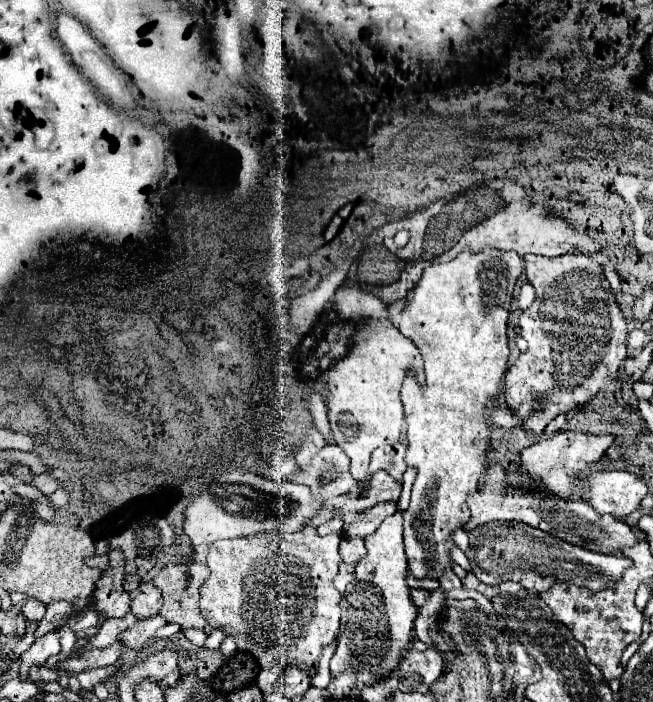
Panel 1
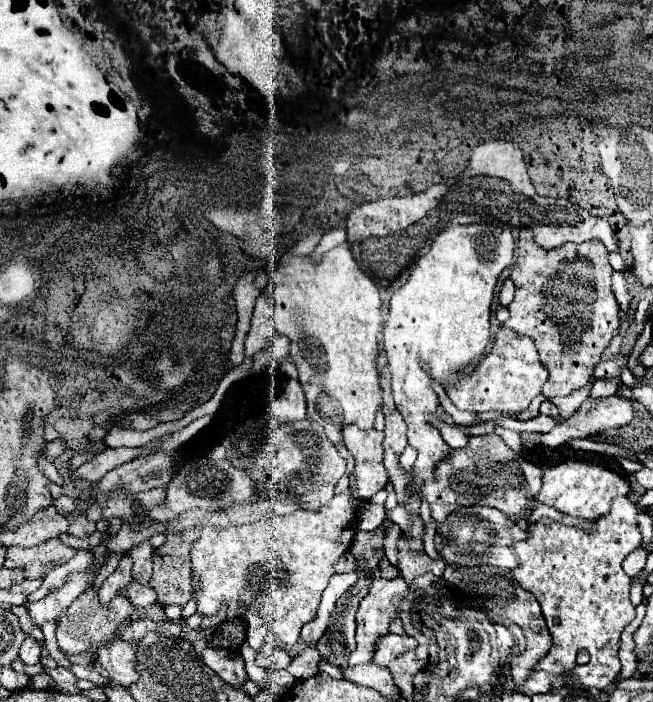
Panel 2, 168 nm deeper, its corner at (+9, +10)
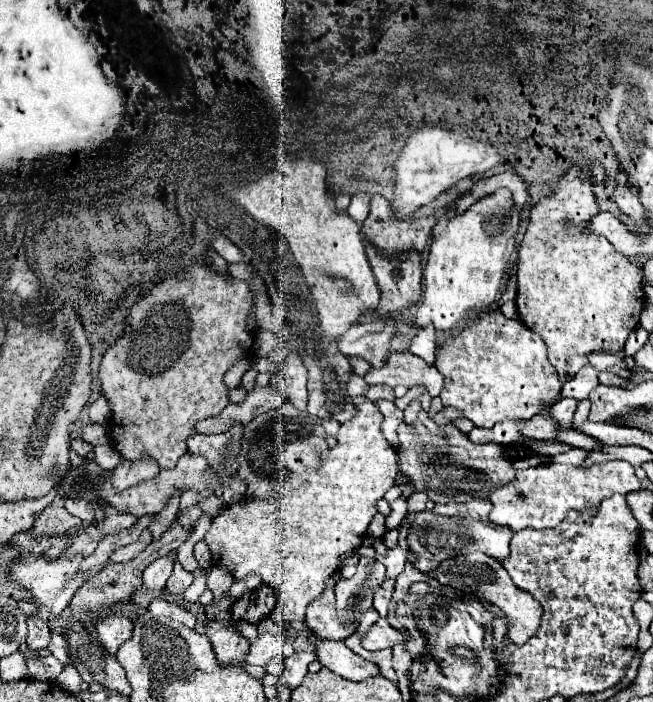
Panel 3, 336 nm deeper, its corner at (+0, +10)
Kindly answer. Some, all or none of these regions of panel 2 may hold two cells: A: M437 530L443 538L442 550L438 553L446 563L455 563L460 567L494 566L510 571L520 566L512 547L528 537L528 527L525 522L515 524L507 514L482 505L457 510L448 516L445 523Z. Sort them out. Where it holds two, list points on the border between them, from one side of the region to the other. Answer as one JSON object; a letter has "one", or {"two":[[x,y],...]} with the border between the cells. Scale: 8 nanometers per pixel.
{"A":"one"}

